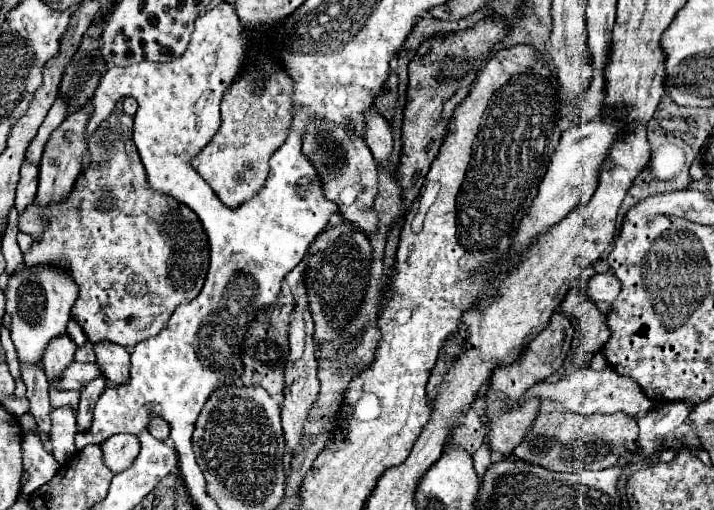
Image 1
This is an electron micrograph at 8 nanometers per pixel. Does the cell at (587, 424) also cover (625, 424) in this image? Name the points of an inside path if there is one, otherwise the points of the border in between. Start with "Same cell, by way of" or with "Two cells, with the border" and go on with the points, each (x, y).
Same cell, by way of (604, 426)

